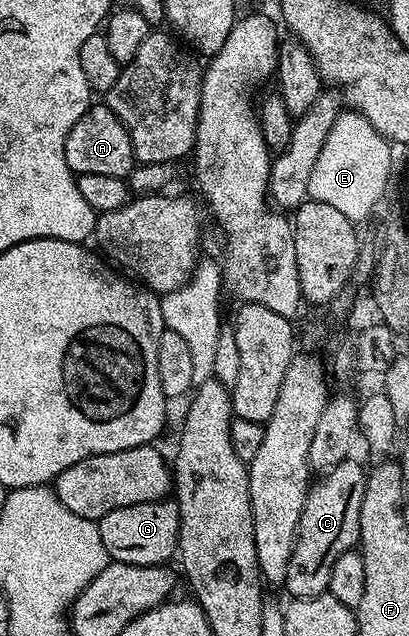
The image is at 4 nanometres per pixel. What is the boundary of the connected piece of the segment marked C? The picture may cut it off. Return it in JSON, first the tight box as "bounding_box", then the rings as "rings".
{"bounding_box":[285,459,366,598],"rings":[[[348,459],[328,469],[308,488],[285,582],[285,589],[291,592],[292,598],[317,597],[327,592],[329,571],[333,571],[333,563],[337,563],[345,551],[358,546],[361,499],[365,499],[366,486],[365,469],[355,459]]]}

